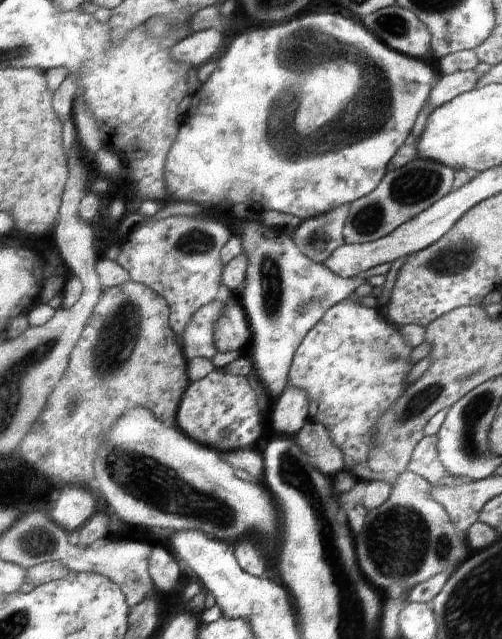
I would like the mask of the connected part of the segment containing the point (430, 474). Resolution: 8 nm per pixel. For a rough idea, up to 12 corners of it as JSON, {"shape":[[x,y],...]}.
{"shape":[[437,435],[420,441],[406,471],[430,484],[454,479],[437,459]]}

